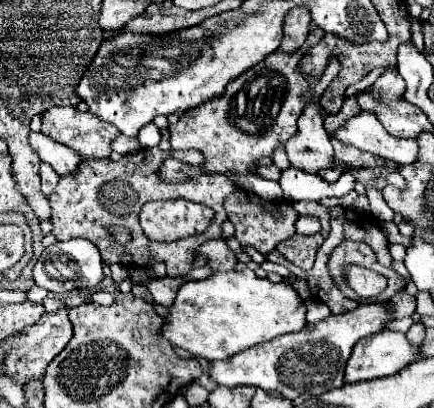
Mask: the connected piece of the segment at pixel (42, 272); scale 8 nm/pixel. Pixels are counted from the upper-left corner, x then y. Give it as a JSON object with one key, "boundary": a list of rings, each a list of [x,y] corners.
{"boundary":[[[78,238],[68,242],[56,242],[44,248],[42,256],[34,266],[34,280],[38,286],[64,296],[66,292],[72,292],[76,288],[94,288],[104,278],[102,268],[104,268],[104,262],[98,248],[92,242]]]}

